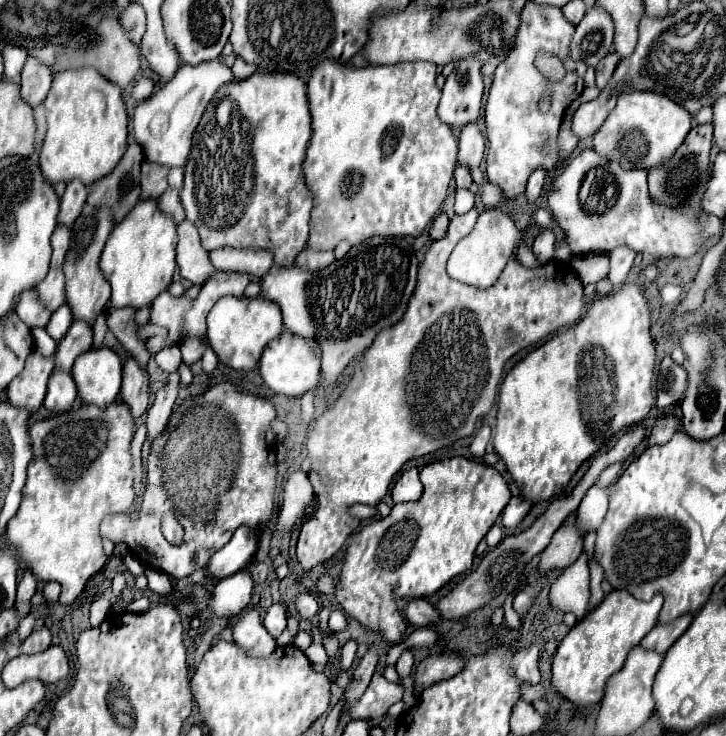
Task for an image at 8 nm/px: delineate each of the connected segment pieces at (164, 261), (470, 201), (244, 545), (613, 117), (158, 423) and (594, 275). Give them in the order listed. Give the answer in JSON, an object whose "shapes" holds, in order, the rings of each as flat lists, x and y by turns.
{"shapes":[[[140,200,138,206,114,226,104,252,100,256,100,270,112,286,112,306,114,308,144,308,164,292,176,270,176,222,170,214,158,208,156,200]],[[458,188,456,190,456,212,458,214,466,214,472,208,474,208,474,194,470,190]],[[240,526,230,542,214,552,214,556,208,562,208,576,210,578,226,578,234,572,242,570,250,558,256,554,258,548,258,536,248,528]],[[628,92,618,98,616,108,594,134,594,150,624,168,656,168,666,164,682,146,692,128,692,114,682,110,664,94]],[[178,372,170,374,168,378,168,384,156,394,156,400,152,404,152,408,148,410,148,418,146,418,146,424,148,424,148,440,152,442,156,436,160,436,168,424,168,418,174,410,174,402,176,402,176,396,178,396]],[[589,253,582,256,573,256,570,260,572,270,576,270,576,274,580,276,580,280,584,284,590,282,598,282,602,278,608,276,609,257,607,254]]]}

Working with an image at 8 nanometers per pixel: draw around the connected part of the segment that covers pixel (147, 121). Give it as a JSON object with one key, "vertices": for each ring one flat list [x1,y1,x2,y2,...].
{"vertices":[[218,58,200,62,196,66,182,64,170,82,166,82,148,100,140,102,134,112,134,136,144,148,146,160,152,164,164,164,168,168,184,166,192,148,192,134,208,102,222,84,232,80,234,80,232,70,224,66]]}

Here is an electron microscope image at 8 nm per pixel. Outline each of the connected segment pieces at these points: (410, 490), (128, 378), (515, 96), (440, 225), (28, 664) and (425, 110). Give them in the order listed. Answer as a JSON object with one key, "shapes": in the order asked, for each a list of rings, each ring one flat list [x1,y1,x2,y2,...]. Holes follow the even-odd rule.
{"shapes":[[[418,468,406,470,392,488,394,502,416,502,422,496,422,482,418,478]],[[128,358,124,364,120,398,136,420,140,420,140,416,148,410,148,372,140,368,134,358]],[[526,2,520,14,520,26,516,32,516,42,506,60,496,68,494,82,490,86,490,96,486,102,486,136,488,136,488,180,498,184,506,198,514,198,526,190,526,182,536,168,552,170,558,162,558,130,566,108,582,94,584,74,588,66,584,60,574,60,570,56,570,42,576,26,570,24,560,8,538,6],[538,50,552,52,562,58,566,66,566,78,560,82,548,82,542,72,534,66],[548,96,550,110,540,112,538,102]],[[446,212,438,214,438,216,434,218,432,226,430,226,430,236,432,236,432,238,442,238,442,236,446,234,446,230,448,230,448,224,450,224,448,214,446,214]],[[50,646,34,656,18,656,10,660,2,672,4,684,14,688,30,678,42,678,46,684,54,684,66,678,70,672,70,660,62,646]],[[322,62,312,70,308,80,308,102,312,112,312,138,304,160,304,178,306,186,314,196,312,208,312,222,310,222,310,240,308,246,312,250,334,250,340,240,348,240,352,246,368,240,370,236,420,236,424,228,430,224,432,216,438,212,440,204,446,198,454,168,456,168,456,154,458,154,458,140,454,138,452,130,438,118,436,108,440,102,440,90,436,86,436,64,432,62,398,62,392,66,364,66,354,68,340,62]]]}

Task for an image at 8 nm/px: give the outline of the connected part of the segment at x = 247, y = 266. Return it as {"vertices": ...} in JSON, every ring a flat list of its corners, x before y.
{"vertices":[[224,246,210,252,210,262,214,264,216,270,236,270,236,272,246,272,256,278,262,278,274,264,274,258,270,250]]}

